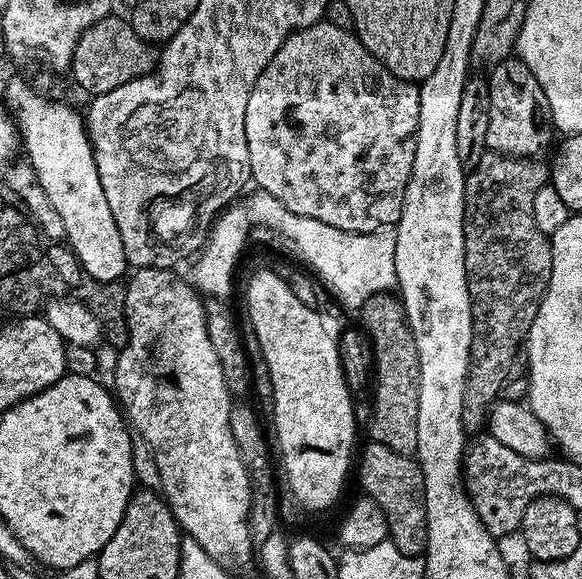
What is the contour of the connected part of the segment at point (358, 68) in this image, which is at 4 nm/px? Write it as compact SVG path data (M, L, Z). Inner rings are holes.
M325 20L312 24L303 30L295 30L280 44L276 56L264 68L264 72L256 80L252 92L248 96L248 112L244 112L244 132L248 140L248 160L250 161L250 177L253 185L264 192L272 192L276 200L288 208L288 212L296 212L296 216L312 216L316 220L324 220L324 224L332 224L332 228L340 228L353 234L370 234L374 230L385 230L397 227L402 215L402 198L412 176L414 163L414 137L418 134L420 120L420 96L418 86L398 78L387 70L382 62L347 27L337 26Z

